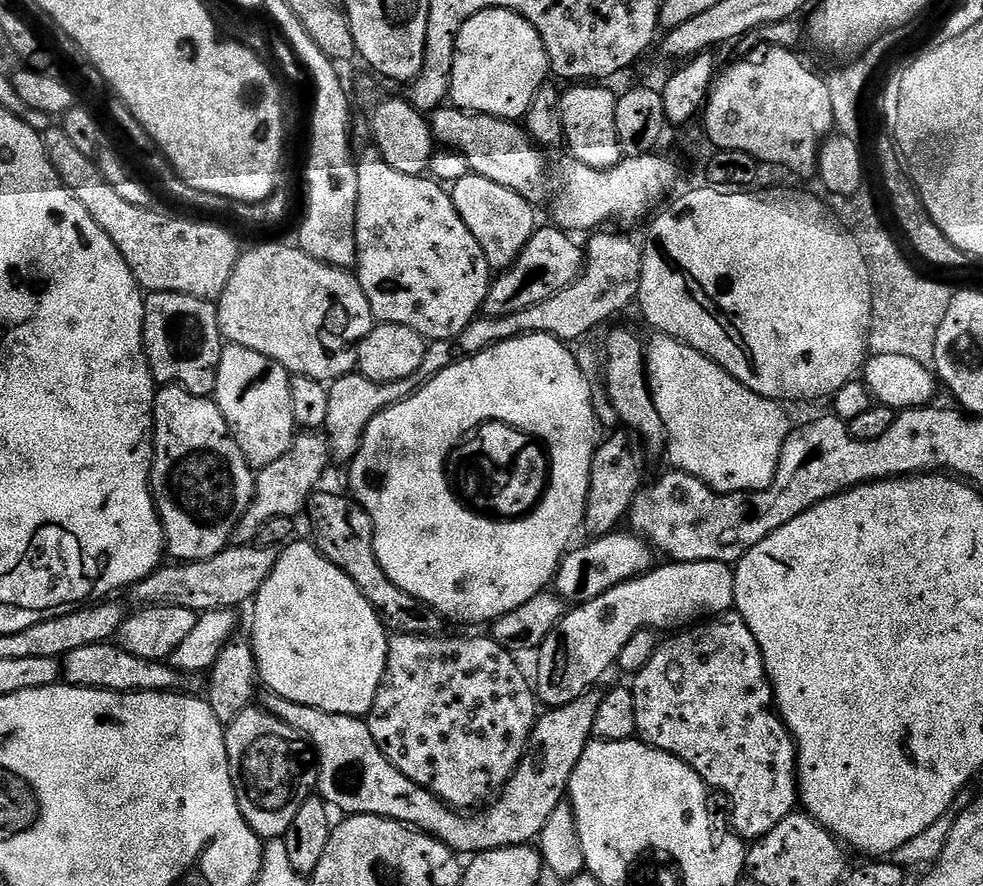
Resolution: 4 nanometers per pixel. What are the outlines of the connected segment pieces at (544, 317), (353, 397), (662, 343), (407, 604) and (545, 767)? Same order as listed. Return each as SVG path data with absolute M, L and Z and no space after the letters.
M600 230L589 235L582 275L558 294L546 298L546 302L538 302L514 314L473 320L470 326L466 326L462 337L463 355L465 357L477 356L479 352L485 352L496 344L519 336L529 336L531 332L553 336L565 342L573 342L572 340L582 339L587 332L594 331L599 324L614 319L619 312L626 311L631 304L633 307L640 295L644 250L639 239L623 236L620 232L623 231Z
M451 340L431 341L422 358L422 366L418 366L418 370L410 378L398 382L379 384L378 382L370 382L370 378L359 374L349 374L340 380L331 381L328 389L330 411L326 413L326 422L323 426L323 431L330 437L331 459L351 462L356 456L356 451L360 449L360 443L364 441L364 432L370 426L372 419L383 408L389 408L392 404L397 404L399 400L406 399L423 384L430 382L438 374L442 374L442 370L450 367L454 362L452 347L454 344Z
M659 334L653 335L653 340L650 339L646 344L646 367L648 369L648 388L652 392L652 397L654 398L654 406L658 406L658 414L662 418L662 422L666 426L666 430L668 431L668 443L666 445L667 451L672 452L672 464L671 467L673 469L679 470L681 472L685 472L686 474L690 474L694 478L698 478L702 481L703 484L708 484L710 487L715 490L718 494L727 494L730 492L763 492L765 488L768 488L774 482L774 478L776 477L776 471L778 470L778 466L780 465L780 455L782 454L782 450L784 449L784 443L786 442L786 438L788 437L790 431L790 423L788 416L785 412L785 409L781 407L777 401L767 400L766 398L762 398L758 394L754 394L754 390L750 390L746 386L742 386L742 382L738 382L735 378L732 377L730 373L726 370L722 370L722 366L718 366L713 360L710 358L706 358L703 356L698 350L694 350L690 346L686 346L681 340L675 340L674 338L670 338L669 336L661 336Z
M324 491L313 492L306 509L306 517L312 523L311 539L317 550L355 582L366 602L370 602L372 609L393 633L411 636L435 636L443 633L446 624L440 613L435 612L426 602L406 594L406 590L398 587L388 577L386 570L382 570L378 554L374 550L374 530L368 511L347 495L335 496L332 492Z
M267 690L261 691L258 696L259 707L263 708L265 712L269 712L271 716L278 717L282 722L286 722L286 726L290 726L294 730L298 730L300 735L307 738L317 757L318 757L318 792L321 797L333 809L341 808L344 814L351 814L354 816L381 816L387 820L396 820L400 824L407 824L409 828L416 828L420 832L424 832L427 836L432 836L435 840L440 840L447 846L447 848L452 849L453 852L457 854L475 854L477 852L489 852L490 850L498 850L499 848L513 848L514 846L522 846L523 844L531 845L533 841L539 837L542 826L546 826L546 822L550 819L550 814L554 814L554 810L559 806L559 804L565 803L566 797L568 795L568 783L570 778L574 774L574 766L578 766L578 762L582 758L582 754L586 750L586 746L593 739L592 731L594 730L594 717L598 715L598 706L602 699L601 693L596 690L589 690L584 693L584 695L579 696L574 702L569 704L563 704L560 708L553 708L551 710L545 711L537 719L536 729L532 732L532 737L528 739L528 747L525 751L523 758L520 760L520 765L517 766L516 772L512 777L508 779L507 784L504 785L503 792L499 796L495 797L483 809L484 816L476 816L480 814L465 814L463 811L457 810L455 808L448 807L447 804L442 803L441 800L437 798L433 792L427 792L422 786L418 786L418 782L410 782L410 778L406 778L406 774L402 774L402 770L398 770L394 767L392 763L386 758L386 754L382 754L382 750L378 750L378 742L374 742L373 736L370 734L367 723L363 719L354 716L339 716L338 714L330 714L326 710L318 710L314 706L302 706L298 702L290 702L290 698L282 698L276 692L269 692Z

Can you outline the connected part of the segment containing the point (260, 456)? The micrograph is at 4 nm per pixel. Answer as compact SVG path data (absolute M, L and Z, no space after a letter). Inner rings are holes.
M228 344L218 362L214 399L253 469L259 470L270 466L270 462L278 462L278 458L290 450L298 435L298 425L290 406L290 374L281 364L254 350Z

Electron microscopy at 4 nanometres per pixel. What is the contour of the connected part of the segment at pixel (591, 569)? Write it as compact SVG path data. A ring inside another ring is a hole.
M617 530L606 536L596 536L589 544L573 547L560 561L560 569L556 572L554 591L561 600L575 606L585 604L606 590L614 590L614 586L625 584L635 576L643 576L654 567L653 549L648 542L628 530Z

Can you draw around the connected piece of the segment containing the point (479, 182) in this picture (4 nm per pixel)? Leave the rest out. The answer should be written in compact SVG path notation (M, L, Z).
M475 174L455 181L450 195L462 222L466 222L470 234L478 238L478 246L482 246L488 265L493 270L510 268L537 230L536 212L532 209L535 207L514 190L506 190L506 186L498 186L498 182Z

